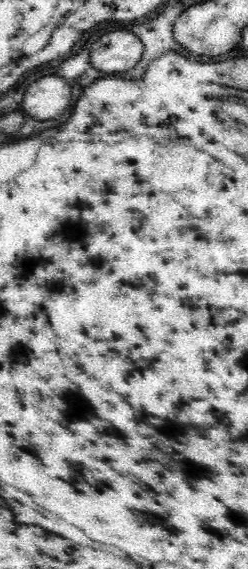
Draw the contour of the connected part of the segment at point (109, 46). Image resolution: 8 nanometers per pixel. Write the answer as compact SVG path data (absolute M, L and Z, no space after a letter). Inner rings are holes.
M113 31L90 45L90 64L109 75L121 75L135 67L142 58L144 45L129 31Z

